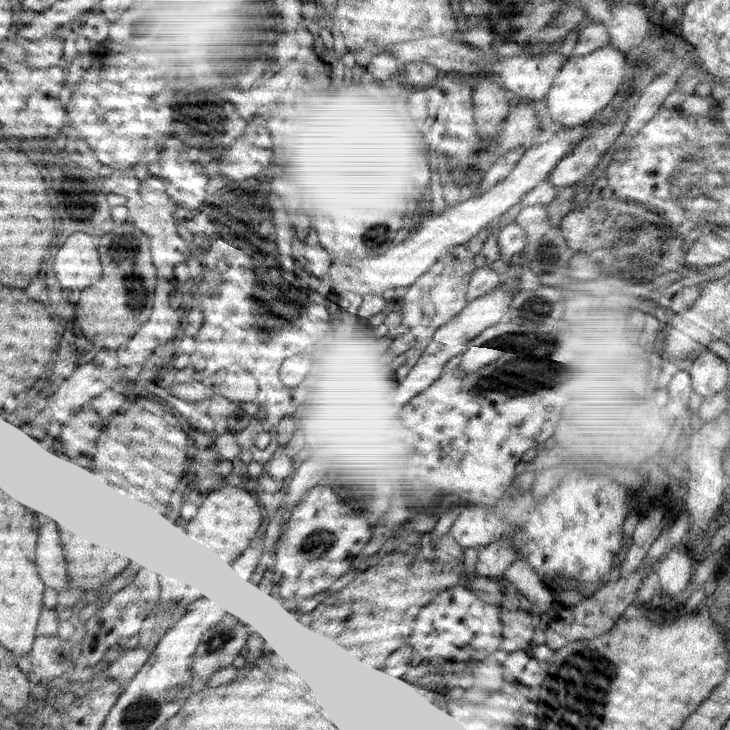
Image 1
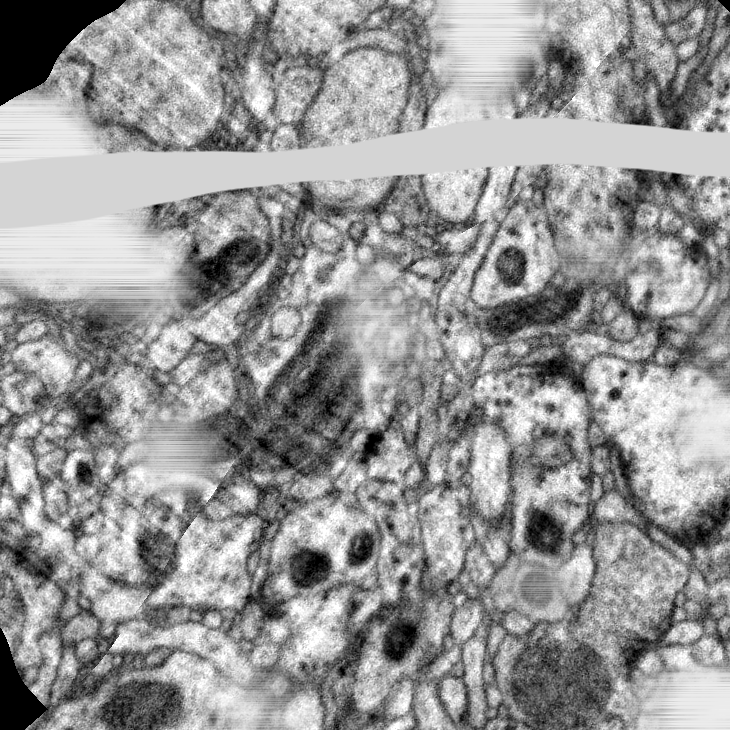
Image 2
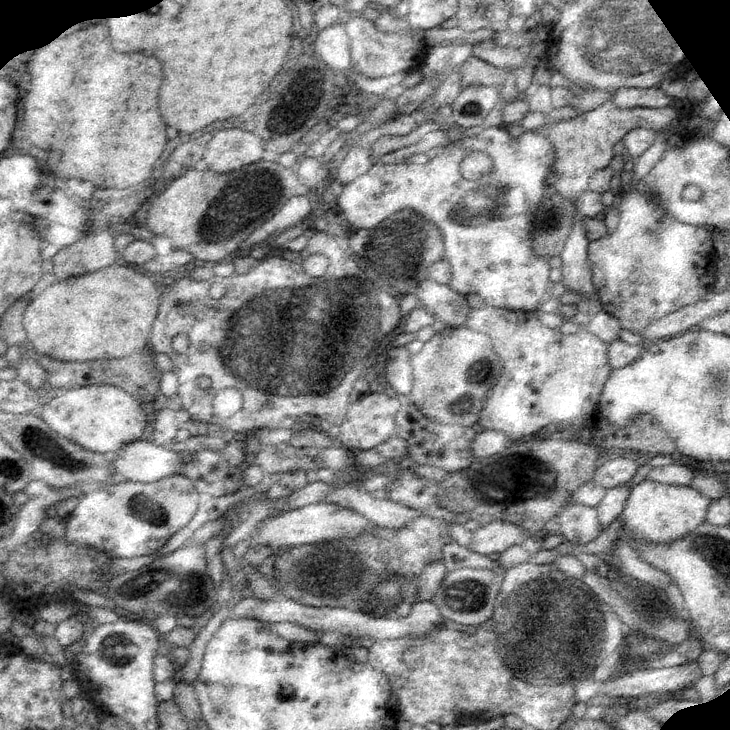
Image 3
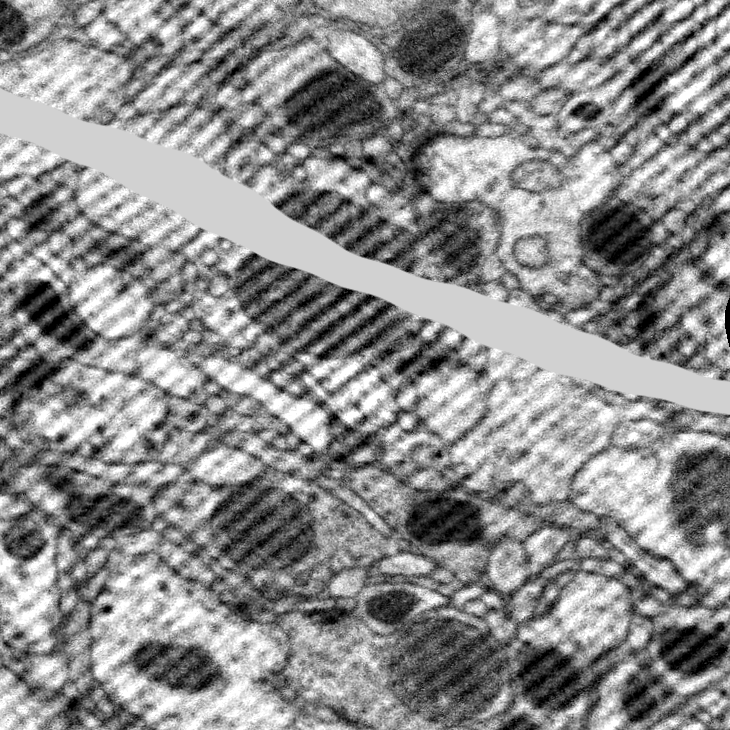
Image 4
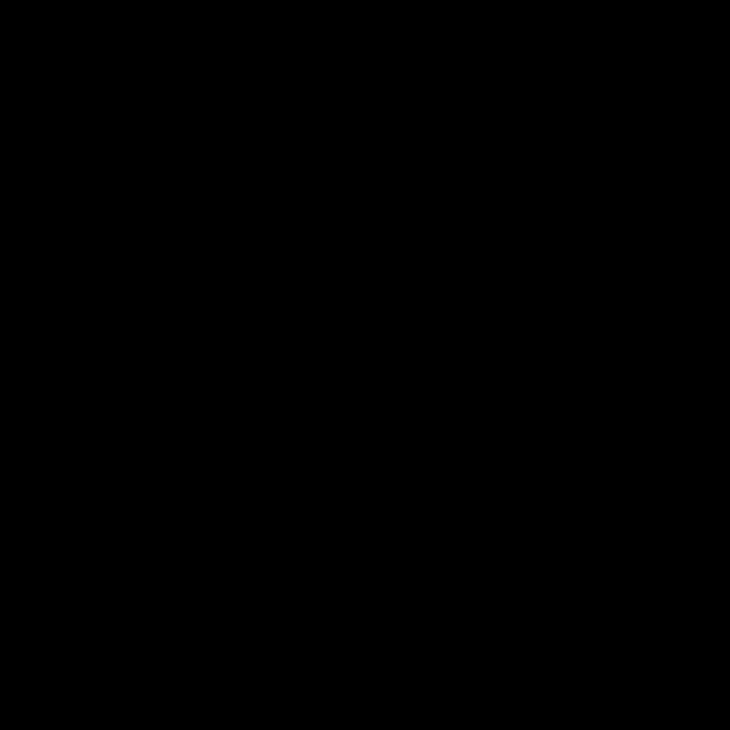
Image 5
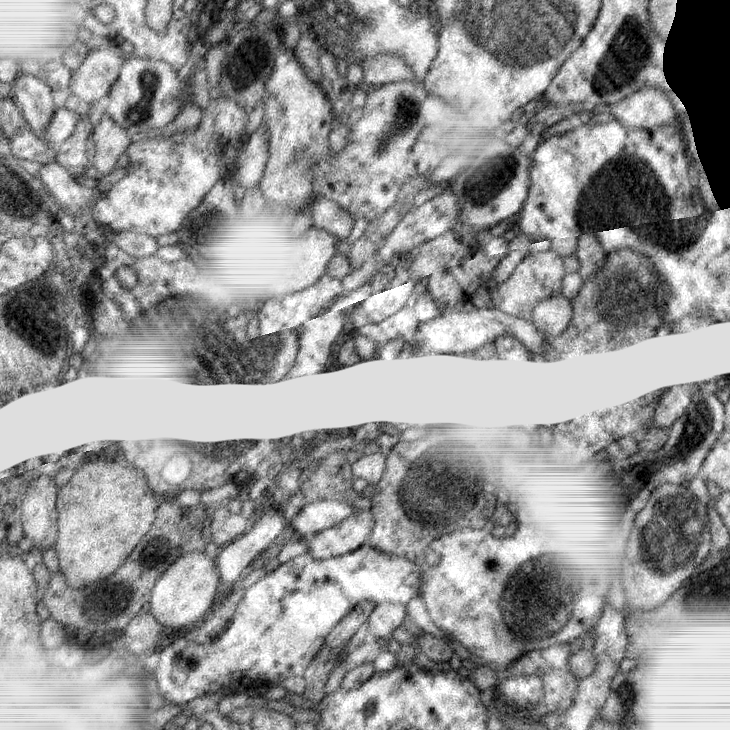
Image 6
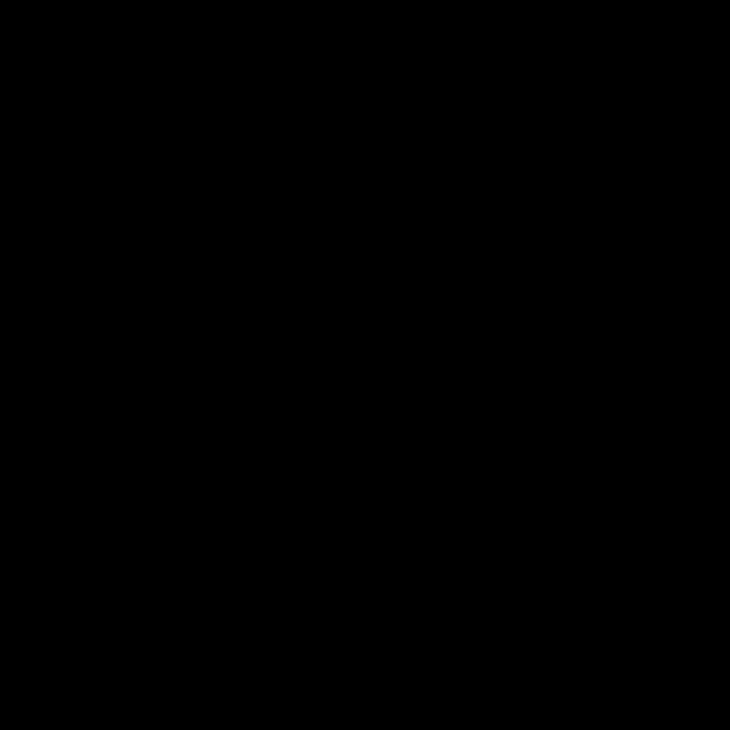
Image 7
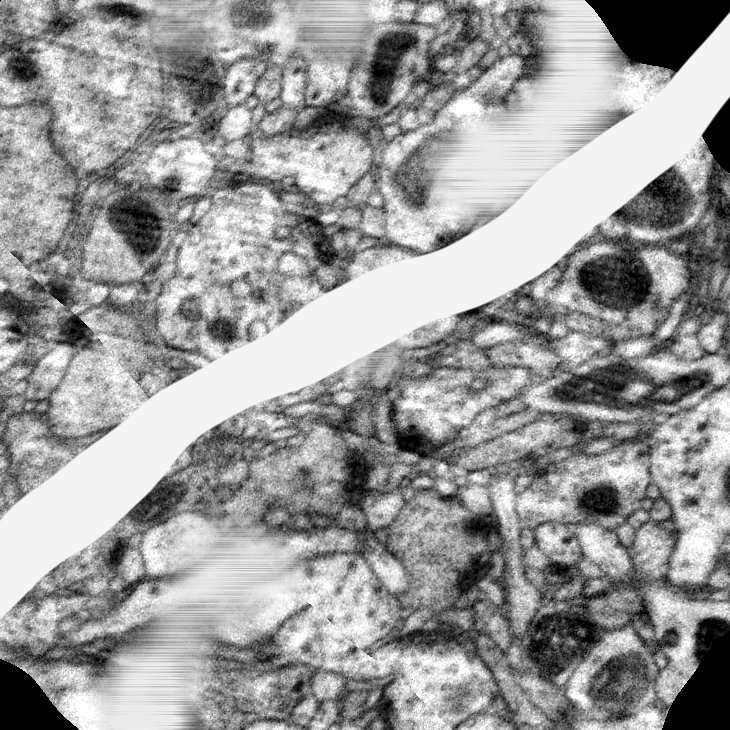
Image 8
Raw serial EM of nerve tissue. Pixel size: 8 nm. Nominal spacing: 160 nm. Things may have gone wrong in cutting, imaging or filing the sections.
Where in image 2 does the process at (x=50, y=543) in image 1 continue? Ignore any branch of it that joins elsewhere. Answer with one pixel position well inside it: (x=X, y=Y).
(x=384, y=38)

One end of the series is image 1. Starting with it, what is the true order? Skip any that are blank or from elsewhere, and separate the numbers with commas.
1, 2, 3, 4, 6, 8

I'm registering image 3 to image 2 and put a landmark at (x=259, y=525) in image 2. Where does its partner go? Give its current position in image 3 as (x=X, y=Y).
(x=451, y=309)

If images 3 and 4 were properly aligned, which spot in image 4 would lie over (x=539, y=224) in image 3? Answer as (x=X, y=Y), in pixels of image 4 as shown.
(x=611, y=243)

